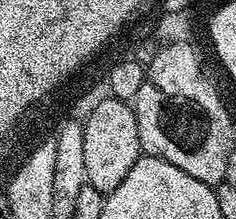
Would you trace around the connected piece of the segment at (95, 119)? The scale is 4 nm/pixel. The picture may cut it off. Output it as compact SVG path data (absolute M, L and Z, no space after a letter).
M103 99L96 108L86 113L83 133L85 134L85 174L88 184L104 194L117 190L117 186L125 182L125 174L133 170L141 155L134 107L126 100Z

